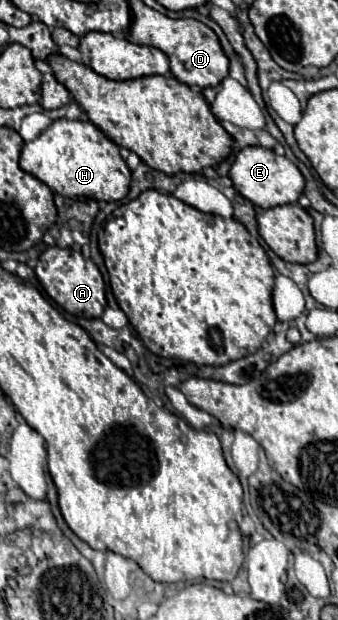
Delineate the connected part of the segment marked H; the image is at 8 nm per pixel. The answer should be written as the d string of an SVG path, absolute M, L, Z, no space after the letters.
M57 119L53 121L45 133L41 133L35 141L29 141L23 145L19 165L23 171L31 173L39 181L43 181L51 191L63 195L63 197L93 197L95 201L121 201L129 193L131 183L131 171L123 157L119 155L119 147L105 137L105 133L89 123L89 121L69 121L69 119Z

